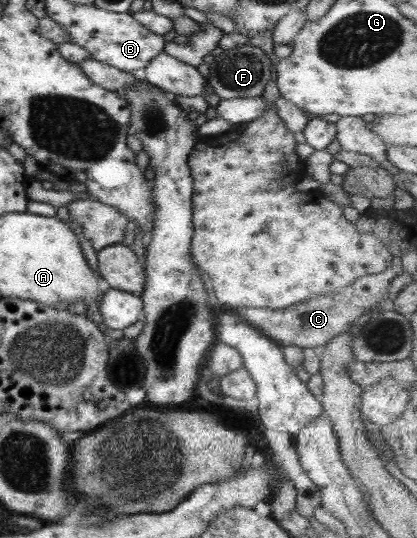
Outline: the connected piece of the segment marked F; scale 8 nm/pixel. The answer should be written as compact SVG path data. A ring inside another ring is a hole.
M249 42L223 50L208 63L208 69L207 84L220 99L259 98L264 92L265 84L271 79L267 56Z

